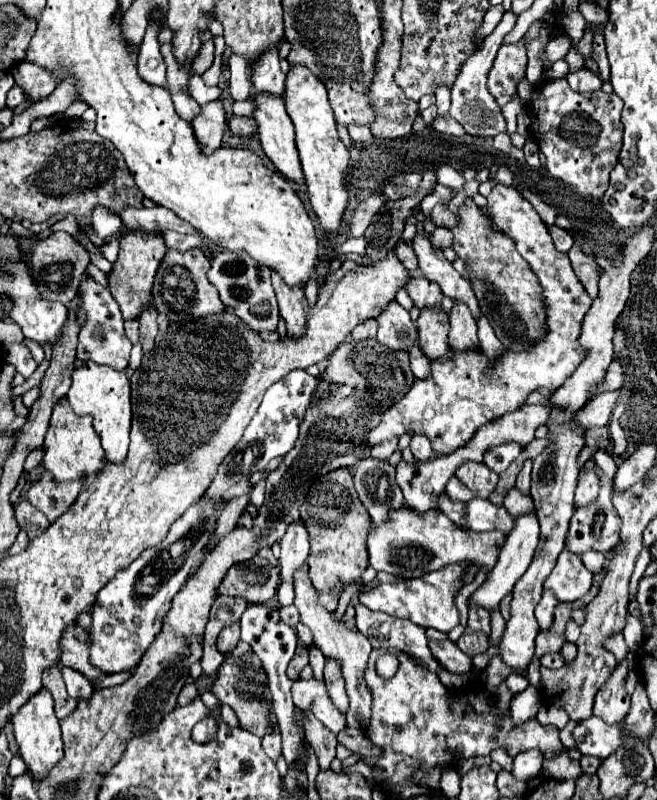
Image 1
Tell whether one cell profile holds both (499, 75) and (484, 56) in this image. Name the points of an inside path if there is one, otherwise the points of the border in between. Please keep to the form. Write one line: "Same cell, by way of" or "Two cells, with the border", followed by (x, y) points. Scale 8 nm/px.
Two cells, with the border (501, 107), (498, 106), (495, 98), (488, 90), (487, 77), (502, 45)

